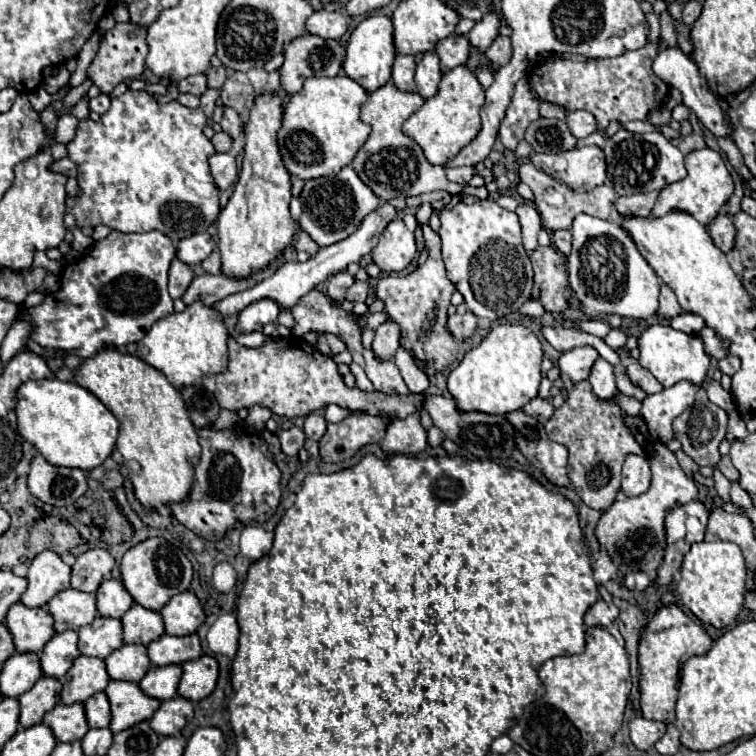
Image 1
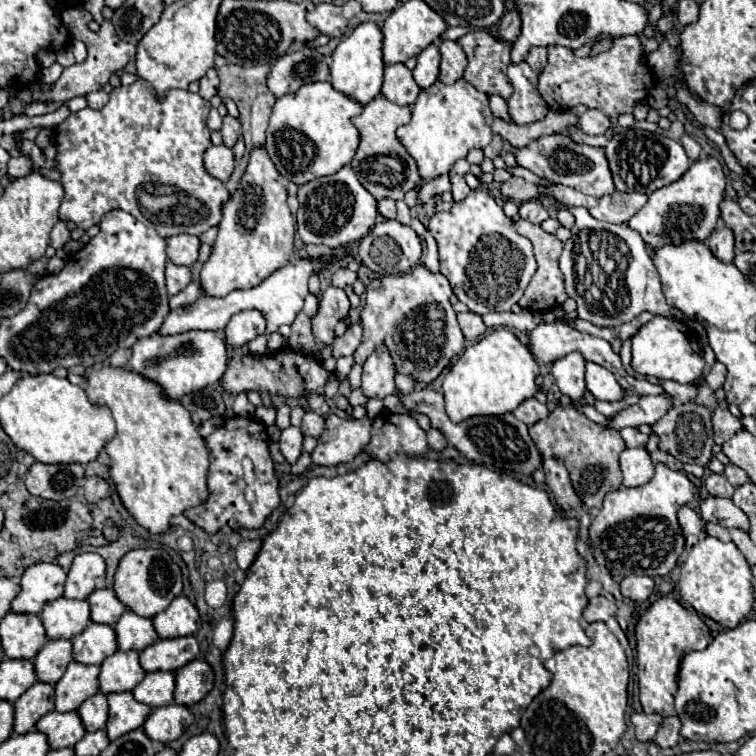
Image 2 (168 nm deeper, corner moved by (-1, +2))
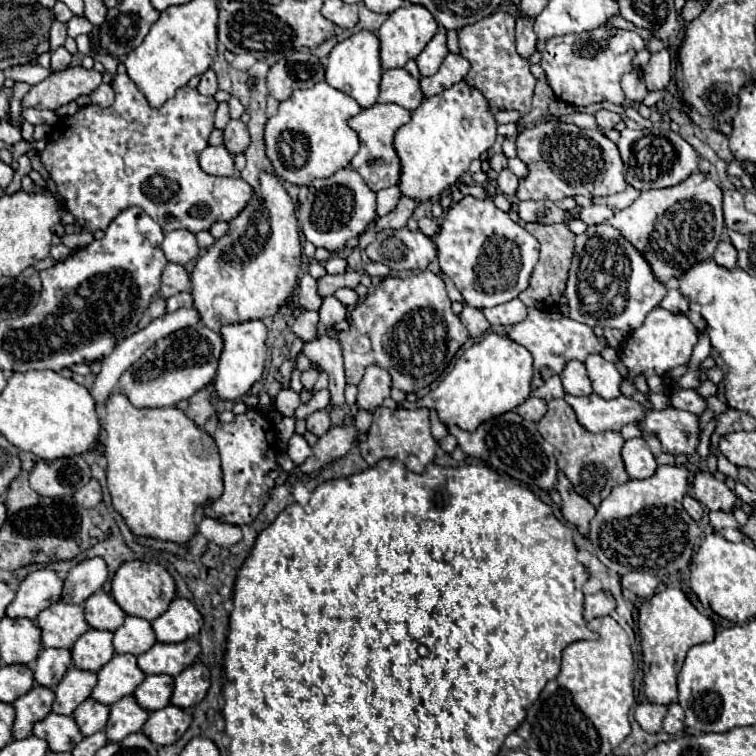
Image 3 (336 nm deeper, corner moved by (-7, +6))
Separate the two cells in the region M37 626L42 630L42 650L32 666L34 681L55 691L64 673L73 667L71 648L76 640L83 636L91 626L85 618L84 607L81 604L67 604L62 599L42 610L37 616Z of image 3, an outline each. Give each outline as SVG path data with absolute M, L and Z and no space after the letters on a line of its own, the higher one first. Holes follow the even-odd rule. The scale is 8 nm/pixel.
M62 599L42 610L37 616L37 626L42 630L42 646L69 648L91 626L85 618L81 604L67 604Z
M42 647L32 666L34 681L55 691L56 685L70 667L73 667L71 649Z

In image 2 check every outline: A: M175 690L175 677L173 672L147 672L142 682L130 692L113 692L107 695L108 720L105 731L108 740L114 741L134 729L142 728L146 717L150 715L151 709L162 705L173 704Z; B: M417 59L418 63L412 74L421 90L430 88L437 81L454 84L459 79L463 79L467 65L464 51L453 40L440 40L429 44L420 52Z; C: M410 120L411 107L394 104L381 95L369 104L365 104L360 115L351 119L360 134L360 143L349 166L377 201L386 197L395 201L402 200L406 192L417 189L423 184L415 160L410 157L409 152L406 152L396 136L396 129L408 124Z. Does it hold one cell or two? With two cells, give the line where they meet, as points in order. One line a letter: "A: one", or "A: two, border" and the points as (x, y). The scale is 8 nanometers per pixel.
A: two, border (131, 690), (131, 694), (136, 699), (151, 708)
B: two, border (438, 42), (440, 55), (438, 80)
C: one

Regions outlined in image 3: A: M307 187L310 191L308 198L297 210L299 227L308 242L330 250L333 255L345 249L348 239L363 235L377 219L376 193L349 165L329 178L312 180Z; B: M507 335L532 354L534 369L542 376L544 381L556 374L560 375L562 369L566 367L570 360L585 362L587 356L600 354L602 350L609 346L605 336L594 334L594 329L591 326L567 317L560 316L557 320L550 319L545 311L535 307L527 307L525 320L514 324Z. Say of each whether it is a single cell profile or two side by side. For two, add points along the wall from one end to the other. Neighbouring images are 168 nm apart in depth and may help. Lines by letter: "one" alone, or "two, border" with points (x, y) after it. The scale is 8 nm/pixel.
A: one
B: one

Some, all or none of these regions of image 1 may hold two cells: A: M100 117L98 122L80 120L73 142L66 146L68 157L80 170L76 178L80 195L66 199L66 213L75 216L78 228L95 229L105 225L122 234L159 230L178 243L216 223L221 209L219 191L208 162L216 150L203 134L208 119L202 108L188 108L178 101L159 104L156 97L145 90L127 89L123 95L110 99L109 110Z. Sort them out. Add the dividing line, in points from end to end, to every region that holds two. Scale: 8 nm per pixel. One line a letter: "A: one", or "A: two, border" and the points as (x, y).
A: one

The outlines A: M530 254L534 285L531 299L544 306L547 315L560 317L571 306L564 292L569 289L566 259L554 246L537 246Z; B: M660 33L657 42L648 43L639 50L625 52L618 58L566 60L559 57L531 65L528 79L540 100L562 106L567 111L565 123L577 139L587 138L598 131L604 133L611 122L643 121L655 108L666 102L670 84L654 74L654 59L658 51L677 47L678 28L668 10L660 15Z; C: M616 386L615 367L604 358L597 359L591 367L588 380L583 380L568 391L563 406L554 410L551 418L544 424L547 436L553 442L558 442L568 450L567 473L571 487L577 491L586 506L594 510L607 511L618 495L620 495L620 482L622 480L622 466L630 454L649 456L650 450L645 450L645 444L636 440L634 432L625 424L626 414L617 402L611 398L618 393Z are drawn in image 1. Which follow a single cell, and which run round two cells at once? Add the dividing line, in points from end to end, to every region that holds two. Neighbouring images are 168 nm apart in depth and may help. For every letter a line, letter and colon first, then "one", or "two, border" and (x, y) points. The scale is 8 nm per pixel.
A: one
B: two, border (566, 110), (584, 109), (588, 111), (594, 118), (597, 130)
C: two, border (588, 380), (592, 391), (596, 395), (603, 399), (610, 399)

